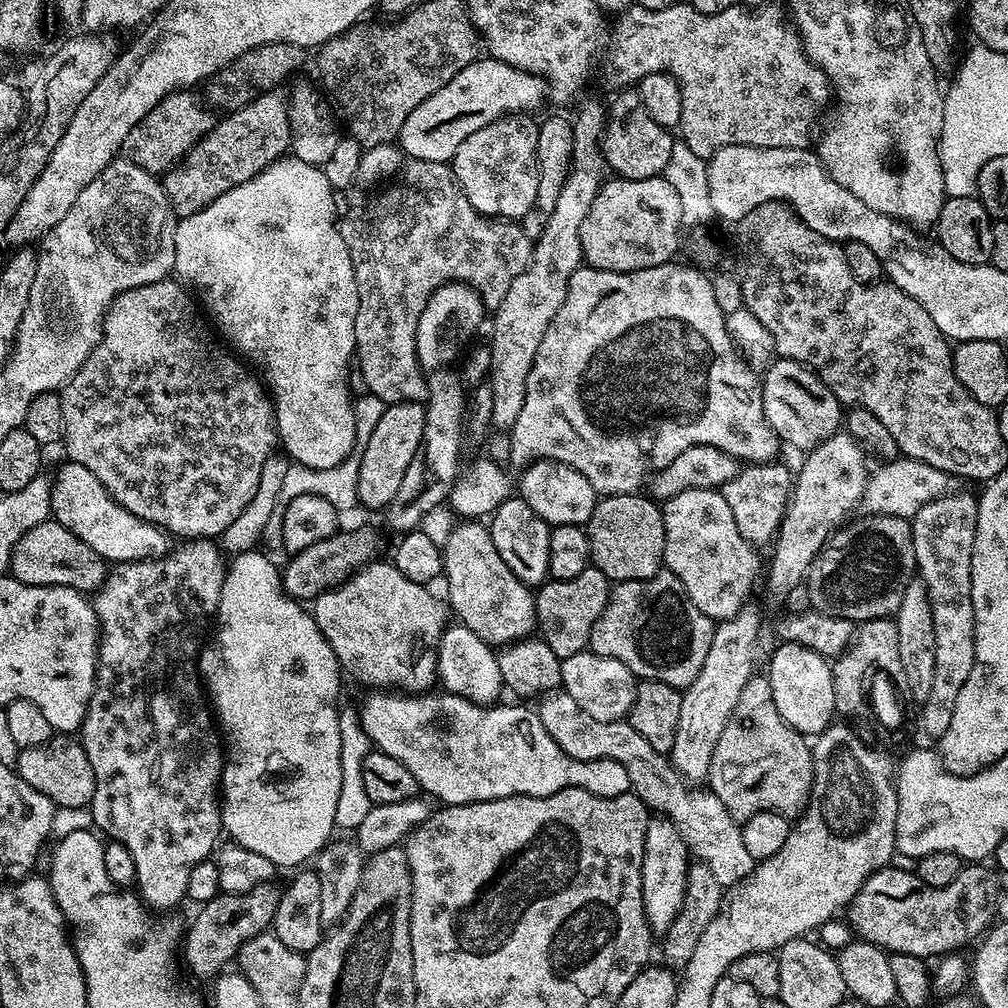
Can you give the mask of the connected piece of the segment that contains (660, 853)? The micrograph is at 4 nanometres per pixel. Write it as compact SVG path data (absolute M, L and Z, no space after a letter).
M663 818L649 819L642 854L642 902L653 933L670 930L670 922L674 922L686 892L689 863L688 847L676 827Z

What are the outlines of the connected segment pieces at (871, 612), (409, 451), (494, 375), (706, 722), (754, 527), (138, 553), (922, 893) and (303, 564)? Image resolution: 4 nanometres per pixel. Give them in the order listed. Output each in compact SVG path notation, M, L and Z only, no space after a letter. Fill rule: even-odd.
M864 514L861 517L861 520L853 519L845 523L842 530L837 531L829 539L824 549L818 553L812 565L809 566L806 581L810 594L809 605L815 611L825 612L828 616L846 618L853 622L877 620L883 616L892 618L895 617L898 606L902 606L902 594L906 594L906 586L917 575L912 525L903 516Z
M403 400L400 404L387 405L378 426L374 429L374 434L371 434L370 440L359 453L357 498L363 507L383 510L388 507L394 494L398 494L398 486L402 486L402 478L406 478L410 462L414 462L414 458L420 452L425 426L426 414L423 403Z
M583 100L575 105L576 116L572 120L572 164L568 167L566 182L558 193L554 214L550 214L542 234L534 241L532 257L526 270L522 270L522 274L518 274L518 278L510 282L506 298L502 298L500 305L494 309L493 316L496 317L492 320L490 338L490 383L494 394L491 423L493 429L511 430L514 422L518 422L522 402L526 402L526 378L530 378L534 354L538 354L538 346L542 346L542 338L566 298L570 278L582 267L582 218L586 218L590 206L594 206L594 198L606 179L604 153L600 150L606 108L596 100Z
M752 606L741 608L739 614L715 625L710 642L710 651L698 678L682 692L682 714L678 714L678 734L674 734L674 746L670 753L676 772L688 782L704 782L708 779L710 758L722 730L738 706L738 697L742 695L742 686L754 674L752 654L758 650L758 639L762 634L760 616Z
M780 463L748 464L741 467L722 489L726 506L730 506L730 514L734 514L734 526L738 526L738 534L753 546L768 546L775 541L788 498L792 495L793 473L788 473L787 466Z
M71 462L57 470L52 480L51 519L66 526L70 534L82 538L94 554L98 554L105 562L125 564L131 560L155 560L167 556L170 551L169 533L156 525L130 514L115 498L86 470L86 466L78 466Z
M980 862L969 863L961 867L958 878L954 878L950 886L941 888L926 886L917 878L915 871L908 869L907 872L904 868L896 867L889 866L870 874L870 878L866 878L866 882L846 909L846 923L855 935L856 932L860 935L857 937L861 941L875 944L877 948L883 948L889 954L897 952L921 958L939 958L959 953L963 944L971 945L988 931L994 920L992 915L996 912L996 899L1000 896L999 878L1001 879L991 867L984 868L988 866Z
M356 528L353 532L337 531L335 536L322 542L314 542L314 546L306 546L306 550L291 553L287 557L288 565L282 568L282 587L284 595L293 600L311 602L325 592L344 583L352 573L373 563L380 552L380 536L372 528Z

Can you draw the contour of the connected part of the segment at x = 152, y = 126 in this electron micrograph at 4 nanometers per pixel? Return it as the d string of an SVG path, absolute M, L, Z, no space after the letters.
M181 90L162 98L162 102L158 102L158 106L154 106L154 110L150 110L150 114L146 114L134 130L130 130L126 145L127 159L153 174L163 174L169 168L176 167L214 123L213 113L206 107L205 101L194 93L192 90Z

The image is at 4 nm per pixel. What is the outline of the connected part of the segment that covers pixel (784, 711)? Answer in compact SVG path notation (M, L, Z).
M787 642L781 643L771 653L770 659L772 661L768 664L766 675L774 694L774 706L778 706L778 714L782 714L785 722L805 738L819 736L836 716L832 664L806 646Z

